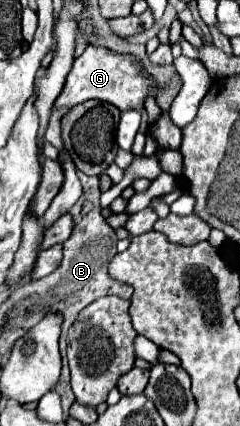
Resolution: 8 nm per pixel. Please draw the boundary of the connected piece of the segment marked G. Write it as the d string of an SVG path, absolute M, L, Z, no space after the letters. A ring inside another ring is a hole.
M87 46L85 52L79 58L75 58L65 78L65 86L59 98L55 100L55 108L59 106L73 108L87 100L103 100L103 102L111 102L119 110L133 110L133 108L143 110L143 100L147 94L155 94L155 86L151 78L143 74L141 64L135 56L115 54L101 46Z

